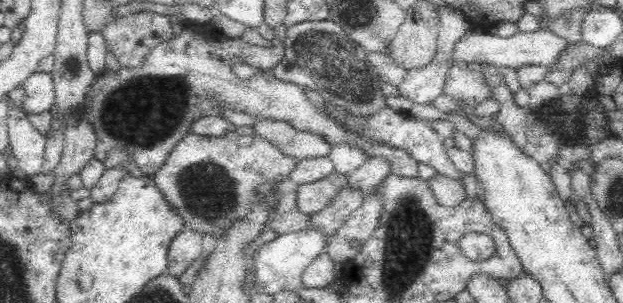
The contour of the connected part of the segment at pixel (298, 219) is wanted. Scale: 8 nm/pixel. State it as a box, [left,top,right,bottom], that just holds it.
[268,193,310,235]

